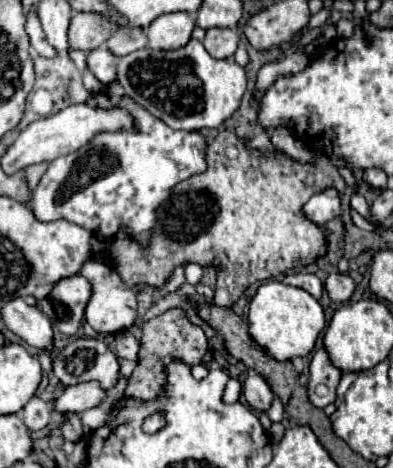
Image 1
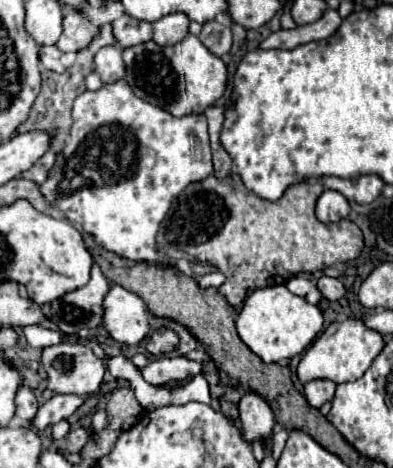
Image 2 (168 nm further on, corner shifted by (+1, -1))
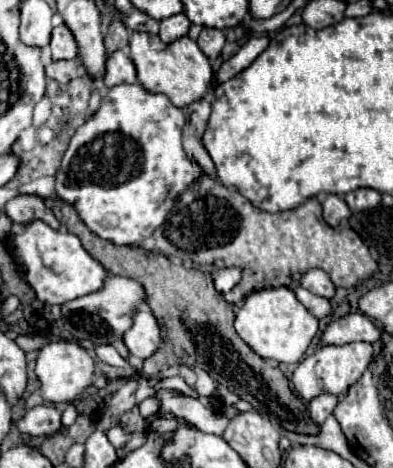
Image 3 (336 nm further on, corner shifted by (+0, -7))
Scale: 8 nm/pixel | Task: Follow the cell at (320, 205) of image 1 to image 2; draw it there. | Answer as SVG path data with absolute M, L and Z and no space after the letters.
M327 189L317 199L317 219L323 223L337 223L349 215L349 203L339 191Z

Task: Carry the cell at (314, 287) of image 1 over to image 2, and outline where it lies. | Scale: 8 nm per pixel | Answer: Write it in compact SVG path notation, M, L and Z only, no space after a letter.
M291 277L285 285L287 285L287 289L291 293L307 299L309 303L313 303L313 305L319 305L321 303L321 293L319 293L319 289L315 287L313 281L309 281L305 277Z

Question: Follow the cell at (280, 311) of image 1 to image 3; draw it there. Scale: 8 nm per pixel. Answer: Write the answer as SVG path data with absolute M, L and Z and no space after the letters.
M278 287L250 293L236 313L234 327L242 341L246 341L260 357L278 363L298 363L318 333L318 319L296 299L292 289Z

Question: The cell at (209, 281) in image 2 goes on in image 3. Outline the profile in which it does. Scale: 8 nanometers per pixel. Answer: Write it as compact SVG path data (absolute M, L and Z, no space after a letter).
M220 269L220 271L216 271L216 273L212 273L212 279L214 279L214 287L216 287L216 291L220 291L220 293L226 293L226 291L230 291L238 281L240 281L240 271L238 269Z

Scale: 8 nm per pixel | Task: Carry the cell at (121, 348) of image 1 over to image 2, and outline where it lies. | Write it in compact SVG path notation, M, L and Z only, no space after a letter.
M159 357L153 359L143 371L143 379L151 385L161 385L169 383L173 379L183 379L187 375L197 375L201 373L201 363L199 361L189 361L185 357Z

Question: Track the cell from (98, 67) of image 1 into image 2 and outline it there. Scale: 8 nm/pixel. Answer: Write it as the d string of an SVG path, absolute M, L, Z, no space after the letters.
M115 45L103 47L95 55L95 71L99 73L103 83L115 83L115 81L123 79L125 77L125 65L123 65L121 51Z

